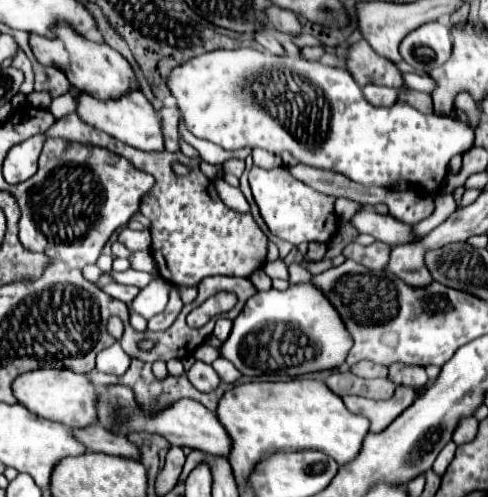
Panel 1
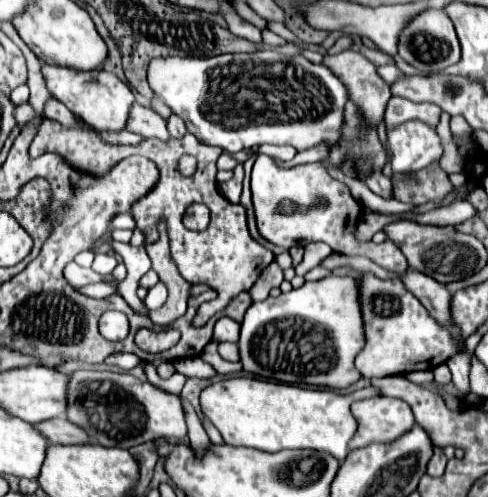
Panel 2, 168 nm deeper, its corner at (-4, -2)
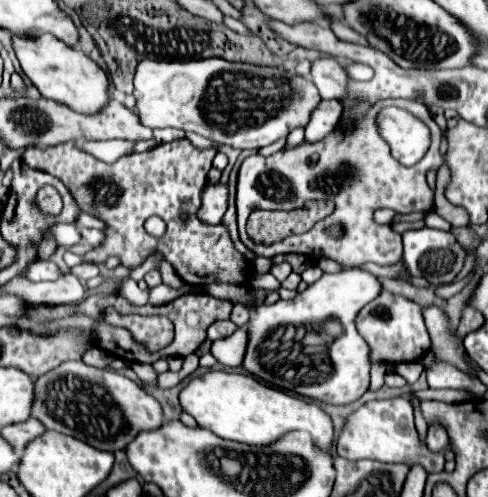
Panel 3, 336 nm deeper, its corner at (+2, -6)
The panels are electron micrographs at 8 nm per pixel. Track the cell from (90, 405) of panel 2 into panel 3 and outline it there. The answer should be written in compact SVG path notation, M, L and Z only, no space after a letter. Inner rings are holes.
M70 360L36 380L38 384L32 416L38 418L48 430L74 436L98 450L124 450L140 432L164 426L160 402L142 386L112 368L100 370L86 366L82 360Z

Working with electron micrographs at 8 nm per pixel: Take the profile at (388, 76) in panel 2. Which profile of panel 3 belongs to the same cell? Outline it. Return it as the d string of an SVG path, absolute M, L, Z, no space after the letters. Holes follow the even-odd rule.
M352 64L346 68L346 72L350 72L352 80L370 80L374 76L374 70L370 70L370 66L364 64Z

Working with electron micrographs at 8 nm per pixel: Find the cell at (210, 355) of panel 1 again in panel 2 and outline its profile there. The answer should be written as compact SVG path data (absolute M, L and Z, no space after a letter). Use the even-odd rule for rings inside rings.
M220 342L218 352L220 352L220 356L222 356L224 360L230 360L230 362L238 362L238 360L240 360L238 344L234 344L234 342Z

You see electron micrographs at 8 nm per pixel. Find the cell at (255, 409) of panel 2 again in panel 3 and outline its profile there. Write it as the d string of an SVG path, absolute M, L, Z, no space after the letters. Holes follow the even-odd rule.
M206 372L204 376L194 378L182 392L180 404L200 428L214 432L220 438L250 444L250 446L268 446L280 440L284 434L294 430L304 430L312 436L312 442L330 452L334 442L332 418L314 402L290 396L282 390L270 388L252 376L228 374L228 372Z

